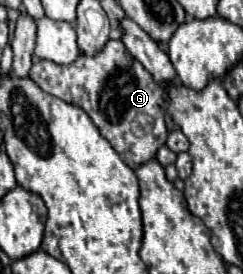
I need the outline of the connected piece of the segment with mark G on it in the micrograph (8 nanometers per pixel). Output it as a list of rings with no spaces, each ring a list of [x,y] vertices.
[[[108,40],[94,56],[80,54],[72,64],[40,60],[32,66],[30,78],[48,94],[80,106],[130,168],[152,160],[156,150],[166,142],[164,88],[154,82],[152,74],[136,58],[130,56],[120,40]]]

